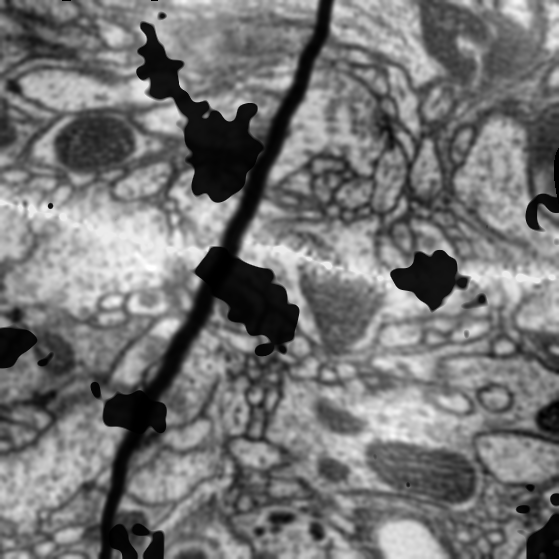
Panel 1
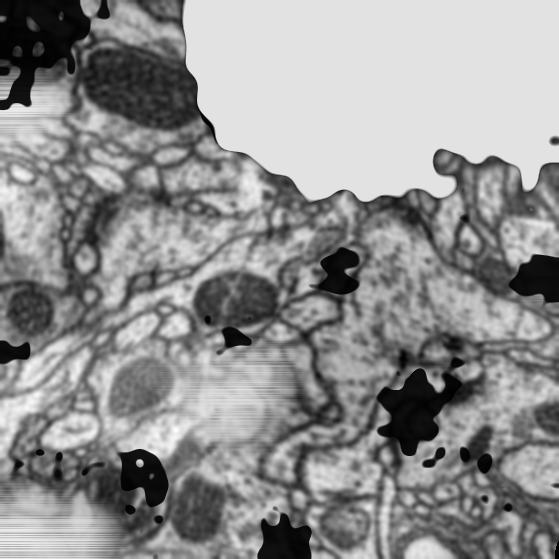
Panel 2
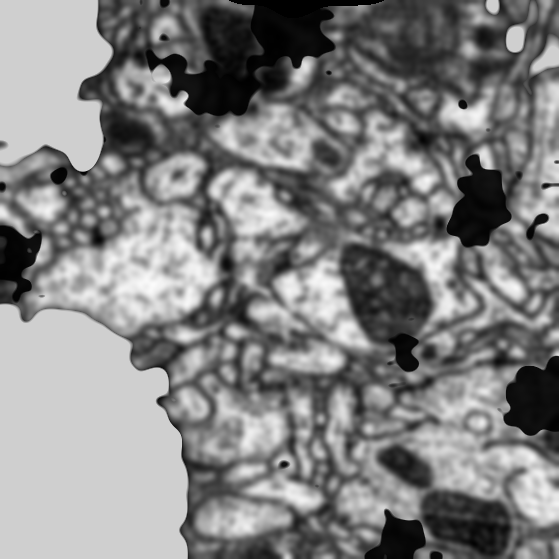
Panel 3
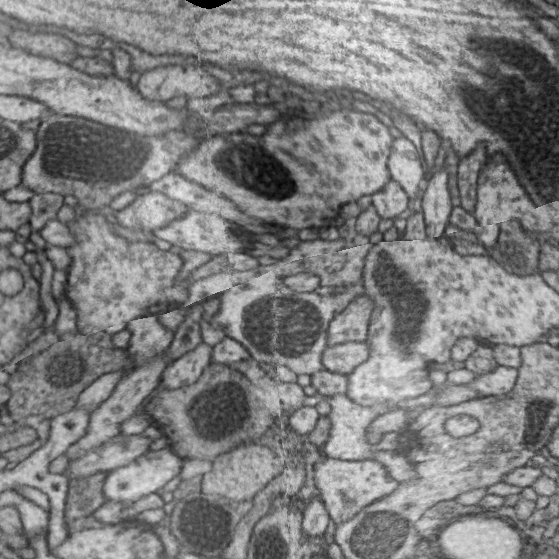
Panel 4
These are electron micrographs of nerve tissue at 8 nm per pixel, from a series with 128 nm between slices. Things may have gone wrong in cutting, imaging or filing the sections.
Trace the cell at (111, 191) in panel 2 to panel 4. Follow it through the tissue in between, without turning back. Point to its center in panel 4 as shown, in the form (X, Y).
(55, 232)

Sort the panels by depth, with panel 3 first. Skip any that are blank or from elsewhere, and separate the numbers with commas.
3, 1, 4, 2

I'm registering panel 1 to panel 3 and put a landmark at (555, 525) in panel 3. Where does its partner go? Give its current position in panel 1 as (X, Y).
(522, 476)

